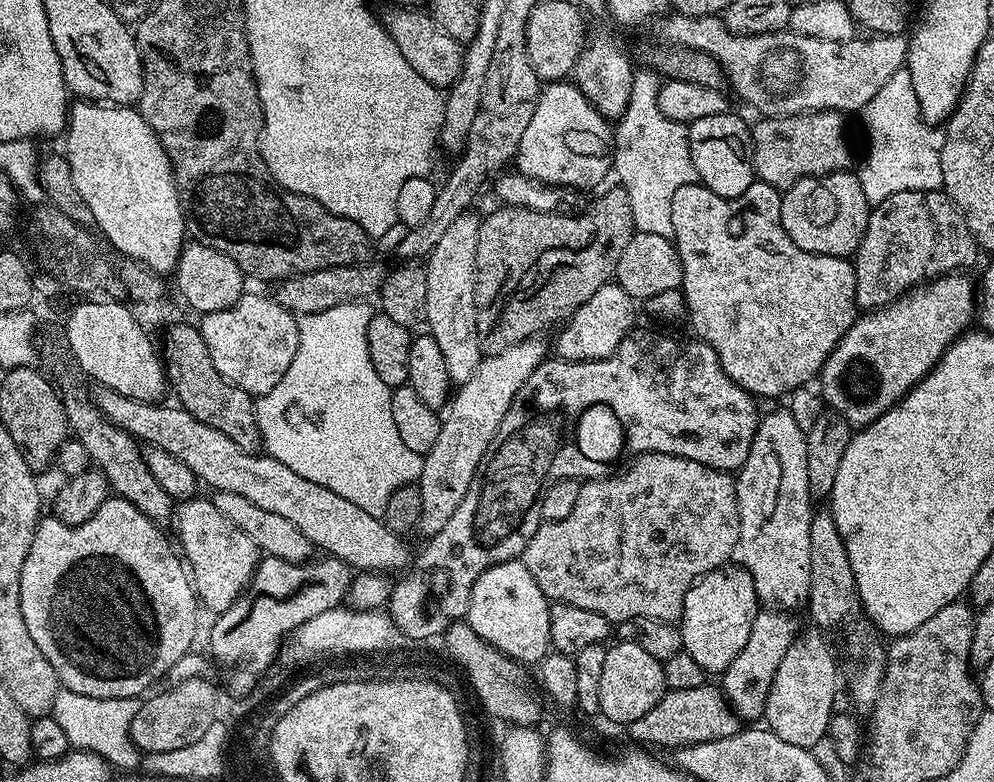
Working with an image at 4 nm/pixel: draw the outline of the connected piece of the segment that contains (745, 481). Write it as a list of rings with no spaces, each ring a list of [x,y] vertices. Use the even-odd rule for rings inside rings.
[[[787,407],[777,412],[764,412],[756,427],[754,442],[746,462],[735,477],[740,519],[740,542],[736,545],[735,559],[754,578],[756,599],[772,610],[792,610],[807,605],[810,590],[810,526],[814,515],[814,497],[806,478],[806,434],[798,430]]]

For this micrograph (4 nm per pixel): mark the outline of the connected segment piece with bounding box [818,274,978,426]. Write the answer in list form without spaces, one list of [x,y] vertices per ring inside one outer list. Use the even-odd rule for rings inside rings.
[[[949,274],[917,284],[885,308],[857,315],[820,368],[818,391],[827,407],[850,426],[874,422],[902,399],[940,361],[953,340],[969,331],[978,308],[978,292],[968,274]]]

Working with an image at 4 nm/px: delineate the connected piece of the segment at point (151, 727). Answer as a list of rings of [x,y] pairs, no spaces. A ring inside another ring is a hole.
[[[195,676],[183,680],[181,684],[172,684],[165,692],[157,696],[149,695],[141,703],[138,714],[134,714],[134,722],[130,724],[130,738],[141,753],[177,750],[188,746],[202,737],[210,724],[218,719],[216,688],[204,679]]]

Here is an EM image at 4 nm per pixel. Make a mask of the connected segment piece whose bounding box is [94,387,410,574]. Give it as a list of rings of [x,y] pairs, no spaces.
[[[97,387],[95,391],[94,403],[110,423],[117,424],[123,432],[129,432],[141,445],[166,450],[166,454],[178,458],[178,462],[185,466],[190,466],[201,485],[209,484],[209,489],[218,492],[239,494],[241,498],[254,502],[254,506],[266,510],[269,514],[278,514],[281,518],[286,518],[286,522],[294,522],[294,526],[298,526],[300,533],[312,543],[313,549],[320,551],[321,548],[321,553],[333,556],[335,560],[341,560],[349,568],[360,572],[392,574],[395,568],[404,570],[409,567],[410,552],[408,556],[405,541],[394,535],[381,517],[366,514],[362,506],[354,506],[354,502],[342,498],[342,494],[334,494],[334,490],[318,486],[318,482],[310,482],[310,478],[302,478],[302,474],[294,474],[290,466],[282,466],[282,462],[278,462],[273,456],[247,452],[234,446],[234,442],[230,442],[226,434],[214,430],[214,426],[206,426],[206,422],[198,422],[198,418],[194,418],[194,414],[190,414],[185,408],[167,408],[164,402],[138,402],[134,398],[126,398],[126,394],[118,394],[118,390],[109,388]]]

